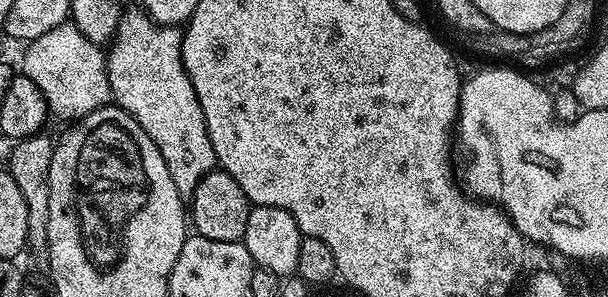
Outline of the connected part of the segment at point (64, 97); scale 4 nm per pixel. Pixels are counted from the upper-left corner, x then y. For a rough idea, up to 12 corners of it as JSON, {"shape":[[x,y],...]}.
{"shape":[[64,23],[28,42],[24,76],[54,118],[113,101],[102,46]]}

